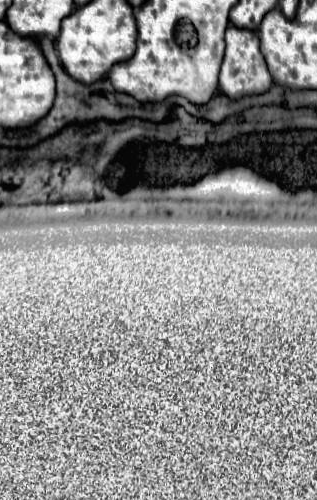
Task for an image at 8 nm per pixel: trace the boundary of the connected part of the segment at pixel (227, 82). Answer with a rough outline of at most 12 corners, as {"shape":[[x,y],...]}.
{"shape":[[229,25],[219,73],[231,99],[265,93],[273,79],[259,37]]}

